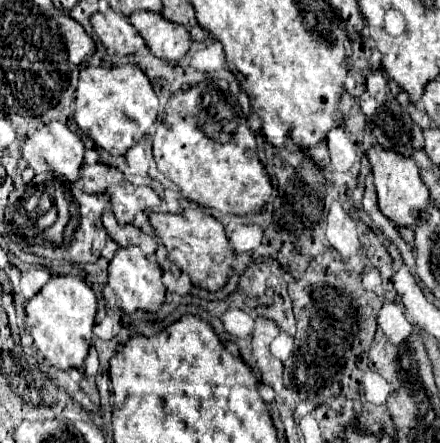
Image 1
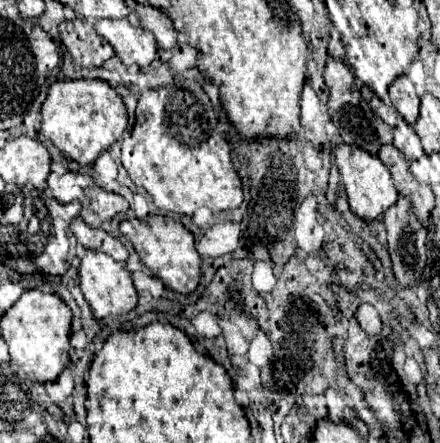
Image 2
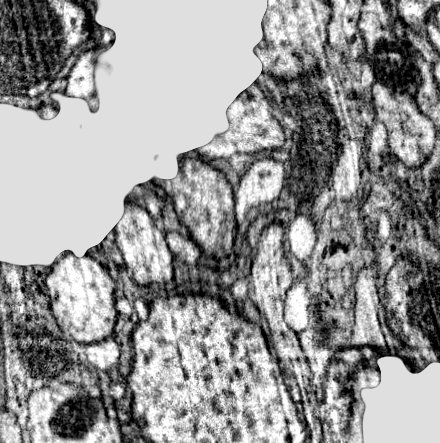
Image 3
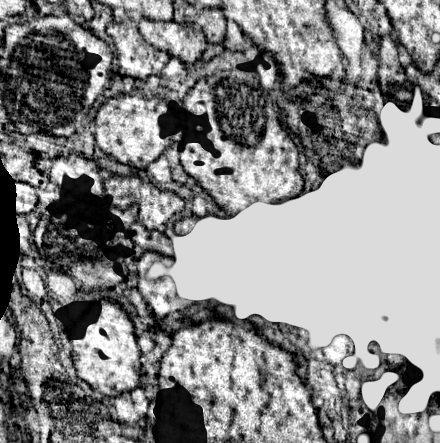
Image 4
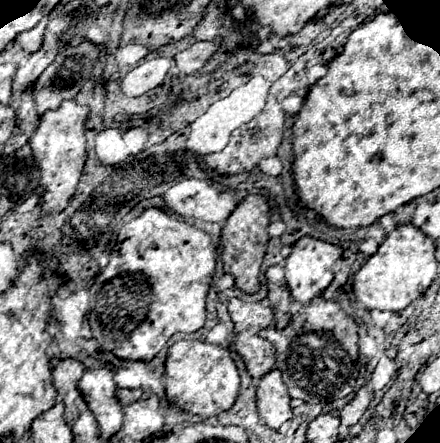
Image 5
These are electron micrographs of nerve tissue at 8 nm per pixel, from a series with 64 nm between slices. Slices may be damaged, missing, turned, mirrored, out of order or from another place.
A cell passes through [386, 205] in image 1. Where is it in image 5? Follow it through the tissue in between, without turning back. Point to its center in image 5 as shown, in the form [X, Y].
[58, 144]

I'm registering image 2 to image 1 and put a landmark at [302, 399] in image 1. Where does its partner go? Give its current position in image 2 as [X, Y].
[276, 406]

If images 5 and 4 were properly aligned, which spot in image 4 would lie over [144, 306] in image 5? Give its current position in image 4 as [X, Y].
[225, 123]

